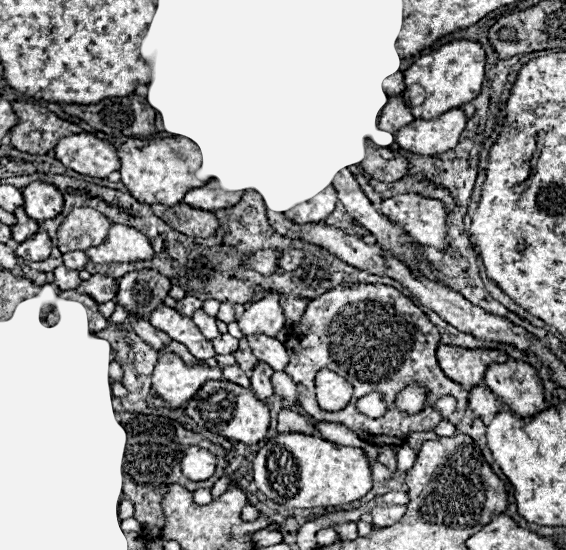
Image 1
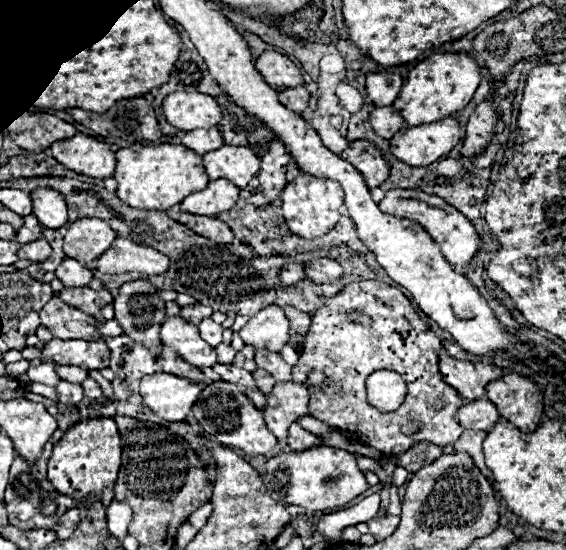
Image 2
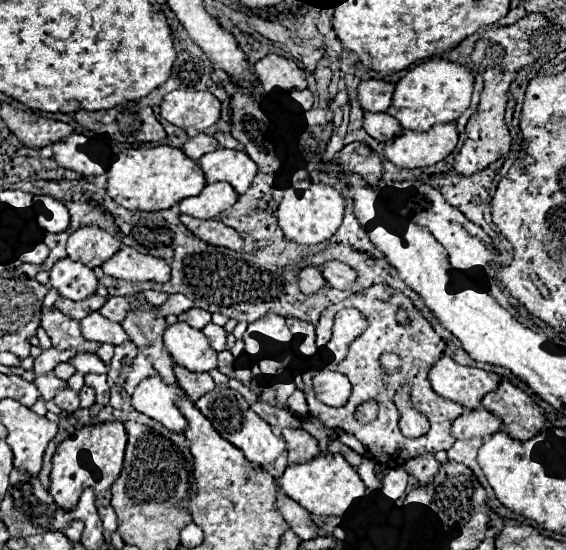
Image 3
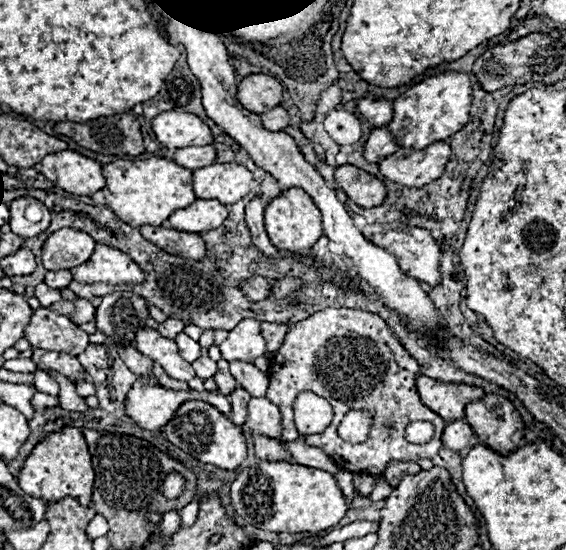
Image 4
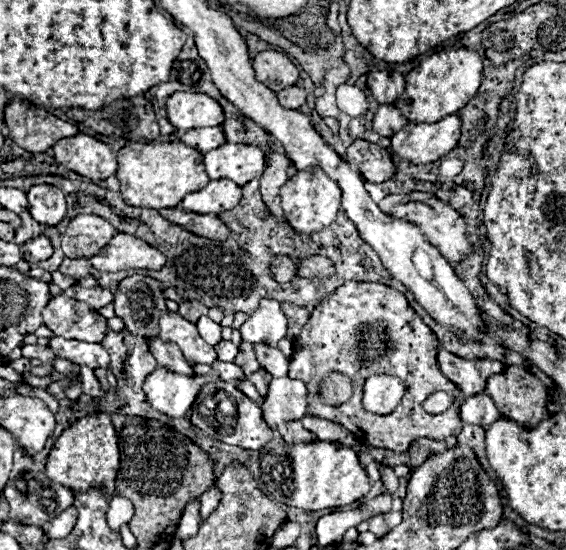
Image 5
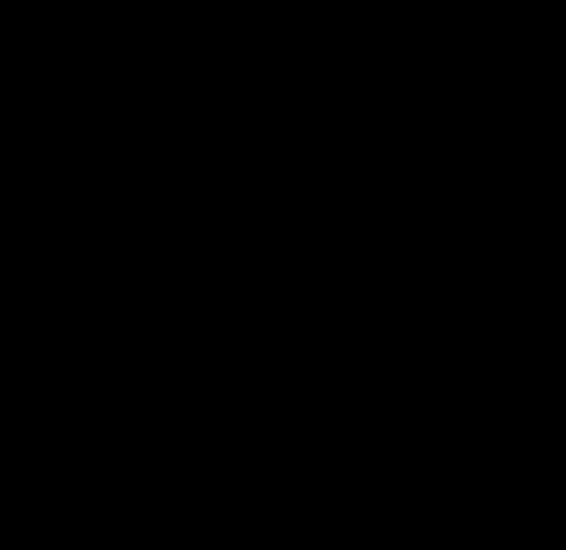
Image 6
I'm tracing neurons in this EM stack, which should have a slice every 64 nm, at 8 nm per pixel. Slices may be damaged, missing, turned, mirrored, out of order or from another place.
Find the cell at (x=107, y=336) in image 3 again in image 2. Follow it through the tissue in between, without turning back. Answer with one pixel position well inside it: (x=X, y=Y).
(x=110, y=328)

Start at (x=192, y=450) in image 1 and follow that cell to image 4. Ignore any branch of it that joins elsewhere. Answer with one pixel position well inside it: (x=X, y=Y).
(x=174, y=485)

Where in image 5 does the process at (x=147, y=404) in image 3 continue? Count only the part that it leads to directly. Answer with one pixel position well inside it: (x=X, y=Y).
(x=172, y=394)

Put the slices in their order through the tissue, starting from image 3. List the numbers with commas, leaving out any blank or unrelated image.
3, 2, 5, 4, 1

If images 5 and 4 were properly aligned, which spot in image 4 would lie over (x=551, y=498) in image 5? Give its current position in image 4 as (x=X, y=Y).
(x=525, y=530)

